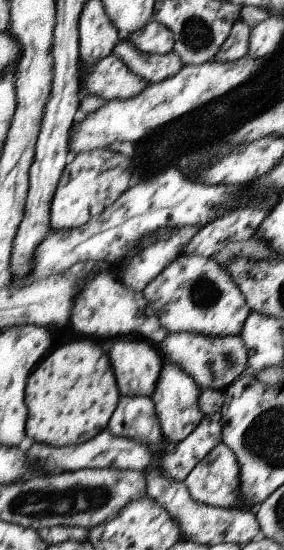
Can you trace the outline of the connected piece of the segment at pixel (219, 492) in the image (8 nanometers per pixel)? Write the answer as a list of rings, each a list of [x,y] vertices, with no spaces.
[[[220,442],[210,453],[198,463],[183,481],[192,496],[198,503],[219,508],[241,507],[240,466],[234,452],[223,442]]]

